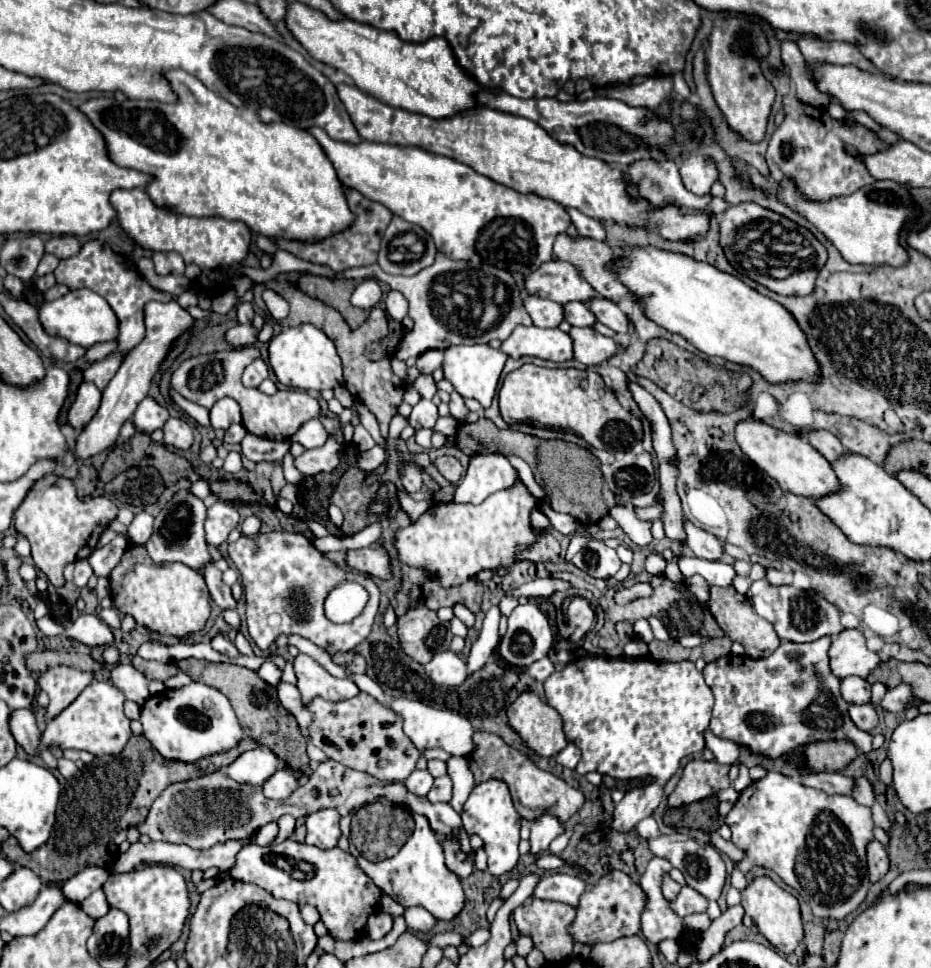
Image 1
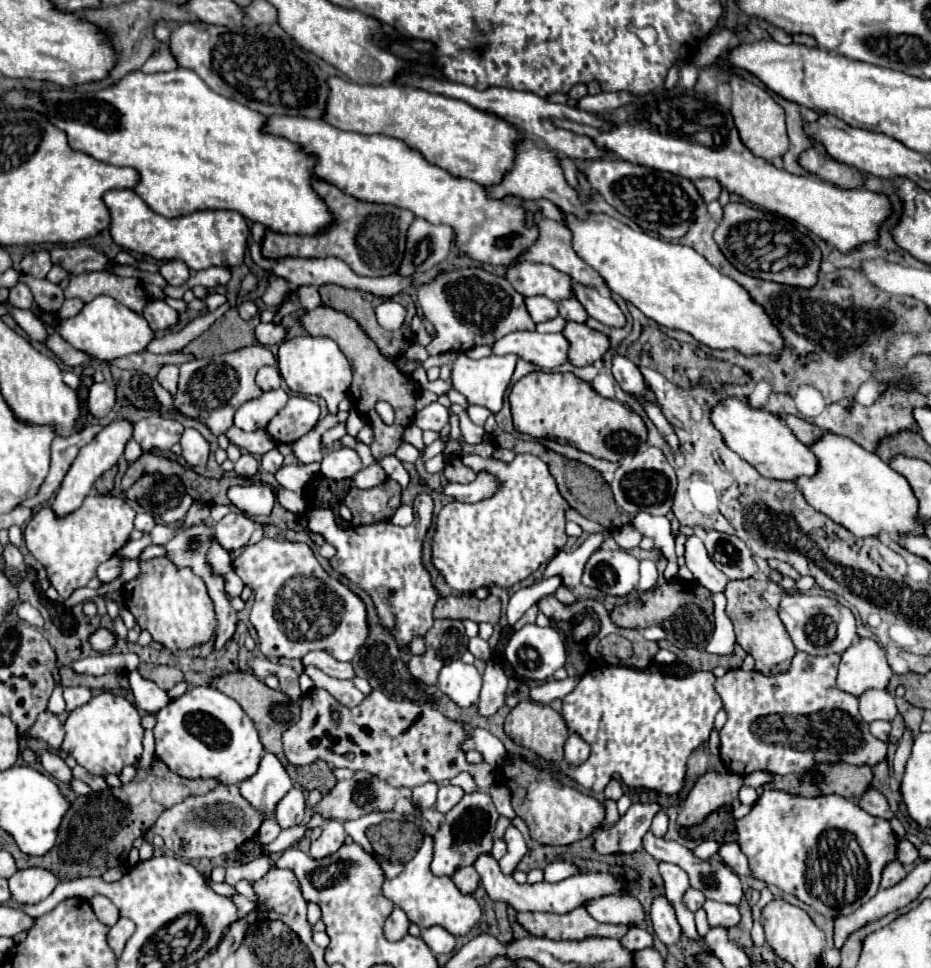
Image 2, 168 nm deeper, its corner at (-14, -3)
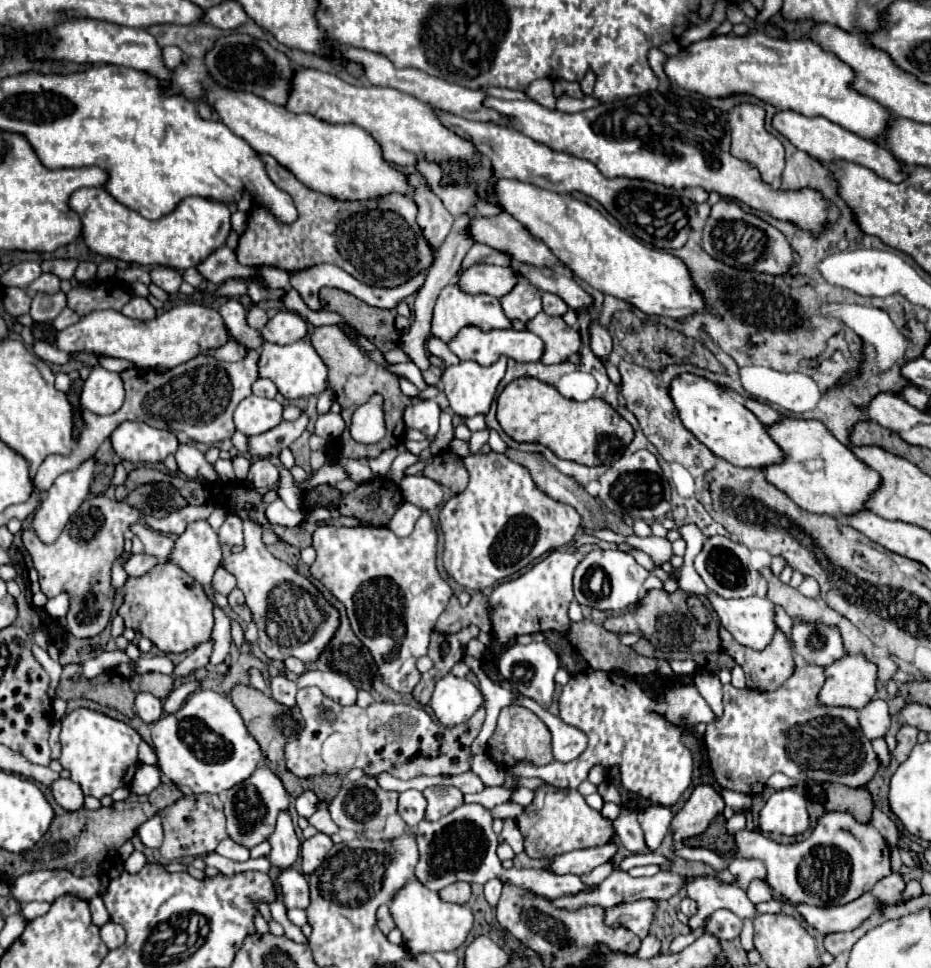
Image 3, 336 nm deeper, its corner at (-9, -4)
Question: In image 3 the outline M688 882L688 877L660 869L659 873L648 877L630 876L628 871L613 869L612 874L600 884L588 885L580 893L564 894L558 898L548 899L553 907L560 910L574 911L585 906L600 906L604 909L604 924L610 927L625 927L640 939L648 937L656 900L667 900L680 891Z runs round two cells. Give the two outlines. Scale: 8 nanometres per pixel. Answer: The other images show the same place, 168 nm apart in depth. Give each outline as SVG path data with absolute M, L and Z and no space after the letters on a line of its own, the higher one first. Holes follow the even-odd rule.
M613 869L612 874L605 878L600 884L588 885L580 893L564 894L558 898L548 899L553 907L560 910L574 911L585 906L600 906L603 909L612 908L615 905L621 905L623 902L634 902L641 899L667 900L680 891L681 887L688 882L688 877L660 869L659 873L648 877L630 876L628 871Z
M641 899L634 902L623 902L612 908L604 909L604 924L610 927L625 927L640 939L648 937L656 901Z

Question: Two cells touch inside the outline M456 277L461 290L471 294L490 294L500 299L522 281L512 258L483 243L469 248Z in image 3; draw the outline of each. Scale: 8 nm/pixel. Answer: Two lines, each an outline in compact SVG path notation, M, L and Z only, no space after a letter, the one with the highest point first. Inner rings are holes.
M476 243L469 248L469 251L463 257L460 270L457 271L456 277L460 277L467 268L475 264L494 264L494 265L512 265L512 258L503 254L500 250L494 250L491 246L483 243Z
M479 263L467 268L457 278L458 286L471 294L490 294L502 298L522 281L514 265L494 265Z

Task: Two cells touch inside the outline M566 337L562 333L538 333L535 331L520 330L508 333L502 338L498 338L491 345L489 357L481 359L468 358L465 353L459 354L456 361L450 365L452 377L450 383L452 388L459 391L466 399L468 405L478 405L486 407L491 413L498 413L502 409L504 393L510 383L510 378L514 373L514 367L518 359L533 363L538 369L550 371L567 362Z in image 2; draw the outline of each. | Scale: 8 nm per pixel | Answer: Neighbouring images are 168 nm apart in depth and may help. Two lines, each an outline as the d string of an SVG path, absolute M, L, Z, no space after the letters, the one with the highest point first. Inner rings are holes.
M520 330L508 333L502 338L498 338L491 345L491 355L513 354L528 363L533 363L538 369L550 371L567 362L567 344L566 337L562 333L538 333L535 331Z
M465 353L459 354L456 361L450 365L452 369L451 386L468 399L468 405L486 407L491 413L498 413L502 409L504 393L506 393L518 359L519 357L513 354L501 356L490 354L489 357L481 359L468 358Z

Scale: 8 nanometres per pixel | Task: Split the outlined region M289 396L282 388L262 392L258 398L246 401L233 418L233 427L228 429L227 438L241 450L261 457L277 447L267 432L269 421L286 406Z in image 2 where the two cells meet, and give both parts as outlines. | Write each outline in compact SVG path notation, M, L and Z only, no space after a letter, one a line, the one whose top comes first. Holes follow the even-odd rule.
M282 388L262 392L258 398L246 401L233 418L233 426L251 432L257 429L267 430L269 421L286 406L289 396Z
M233 426L228 429L225 435L231 443L237 445L241 450L246 450L247 453L257 457L261 457L277 447L277 443L265 429L246 432Z

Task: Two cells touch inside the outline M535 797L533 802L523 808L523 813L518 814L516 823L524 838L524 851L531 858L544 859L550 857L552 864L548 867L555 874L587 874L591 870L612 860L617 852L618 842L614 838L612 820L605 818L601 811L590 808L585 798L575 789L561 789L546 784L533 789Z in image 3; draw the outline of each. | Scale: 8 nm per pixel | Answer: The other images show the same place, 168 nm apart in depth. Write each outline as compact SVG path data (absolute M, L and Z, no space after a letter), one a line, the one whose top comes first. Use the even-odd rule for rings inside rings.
M544 783L533 792L533 802L525 806L523 813L518 814L515 820L524 838L524 851L531 858L554 859L554 856L599 846L614 838L612 820L605 818L601 811L590 808L578 790L561 789Z
M612 839L605 844L572 850L565 854L554 856L552 864L548 867L555 874L587 874L591 870L612 860L617 852L618 842Z

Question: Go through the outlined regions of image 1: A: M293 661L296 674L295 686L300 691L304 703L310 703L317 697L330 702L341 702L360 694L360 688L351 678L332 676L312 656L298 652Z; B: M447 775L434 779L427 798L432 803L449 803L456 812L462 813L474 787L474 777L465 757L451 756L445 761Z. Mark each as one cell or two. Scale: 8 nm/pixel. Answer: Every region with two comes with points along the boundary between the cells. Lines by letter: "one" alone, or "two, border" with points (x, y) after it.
A: one
B: two, border (447, 774), (452, 783), (452, 794), (449, 802)

